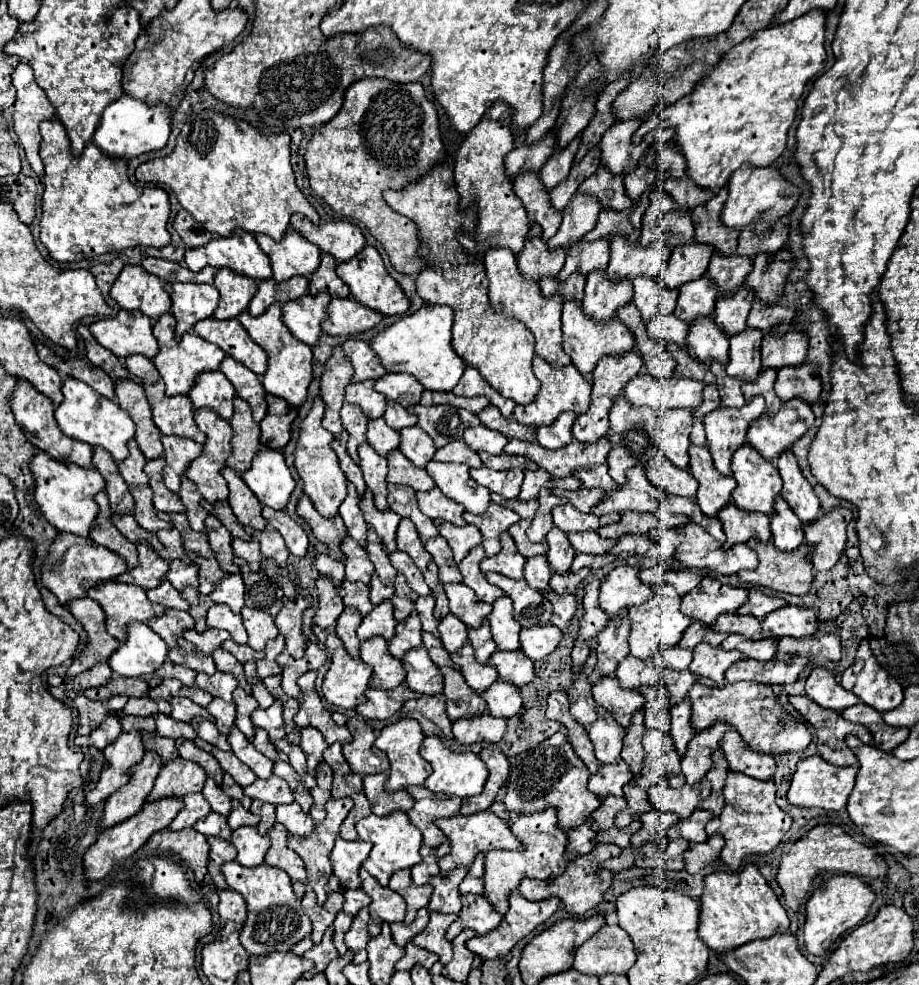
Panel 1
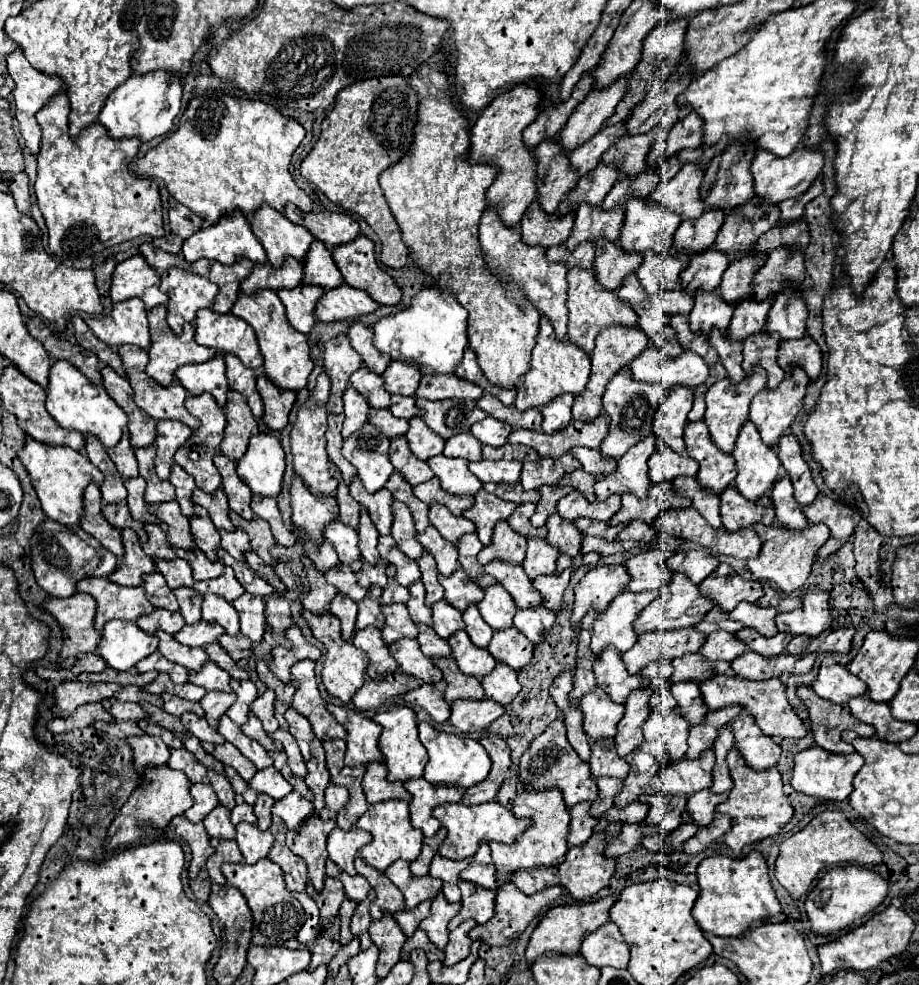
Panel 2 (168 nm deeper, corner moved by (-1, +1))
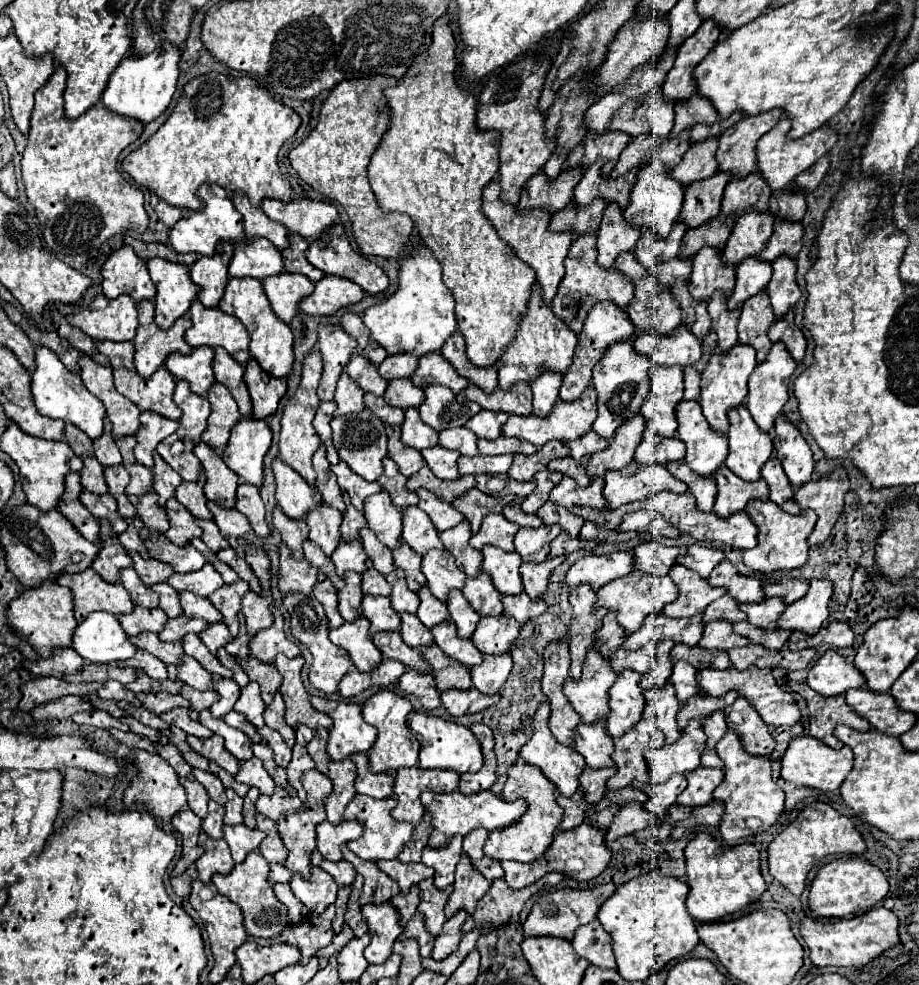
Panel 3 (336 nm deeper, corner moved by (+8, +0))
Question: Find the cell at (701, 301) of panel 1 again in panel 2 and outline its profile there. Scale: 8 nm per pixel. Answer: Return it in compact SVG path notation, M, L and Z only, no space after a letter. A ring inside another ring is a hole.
M715 247L705 249L695 257L691 255L687 269L681 273L681 287L691 295L697 291L717 291L719 281L729 267L729 261L731 259Z

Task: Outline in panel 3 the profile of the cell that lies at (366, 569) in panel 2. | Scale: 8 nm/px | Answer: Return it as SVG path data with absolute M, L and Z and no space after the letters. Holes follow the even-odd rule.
M340 542L338 544L338 548L334 550L334 554L332 554L332 562L334 562L334 566L336 566L336 574L340 576L340 578L344 578L346 576L346 572L350 572L350 570L354 570L354 572L358 572L358 574L362 574L362 572L366 572L368 570L368 566L366 566L366 560L368 560L368 556L366 556L366 552L362 550L362 542Z

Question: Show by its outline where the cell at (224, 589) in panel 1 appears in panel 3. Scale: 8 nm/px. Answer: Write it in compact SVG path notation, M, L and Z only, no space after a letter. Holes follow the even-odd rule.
M206 564L202 570L198 572L188 572L188 574L174 574L172 578L168 578L168 584L172 588L176 588L178 592L182 590L190 590L198 596L210 596L214 590L218 590L224 582L222 578L218 578L218 572L214 570L212 564Z

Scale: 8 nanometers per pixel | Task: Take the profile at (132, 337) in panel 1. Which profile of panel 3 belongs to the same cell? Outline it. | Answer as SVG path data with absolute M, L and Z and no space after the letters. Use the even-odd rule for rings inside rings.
M122 294L114 300L106 300L104 296L96 296L88 310L66 316L66 320L88 334L92 340L114 340L114 342L130 342L134 340L134 332L138 326L138 310L136 302Z

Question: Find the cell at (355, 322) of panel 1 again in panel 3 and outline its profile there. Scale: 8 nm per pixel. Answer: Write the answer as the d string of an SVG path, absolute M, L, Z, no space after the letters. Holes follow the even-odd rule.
M324 276L316 282L314 292L300 302L300 310L310 316L332 316L340 308L356 304L362 298L364 292L358 284L338 276Z

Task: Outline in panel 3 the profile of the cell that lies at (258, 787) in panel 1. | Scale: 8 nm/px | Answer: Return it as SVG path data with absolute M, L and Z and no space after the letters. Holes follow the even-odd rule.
M258 758L240 762L240 770L238 770L238 774L234 778L236 778L236 782L256 786L266 796L274 794L274 780L270 778L270 774L266 772L266 768L262 766L262 762Z

